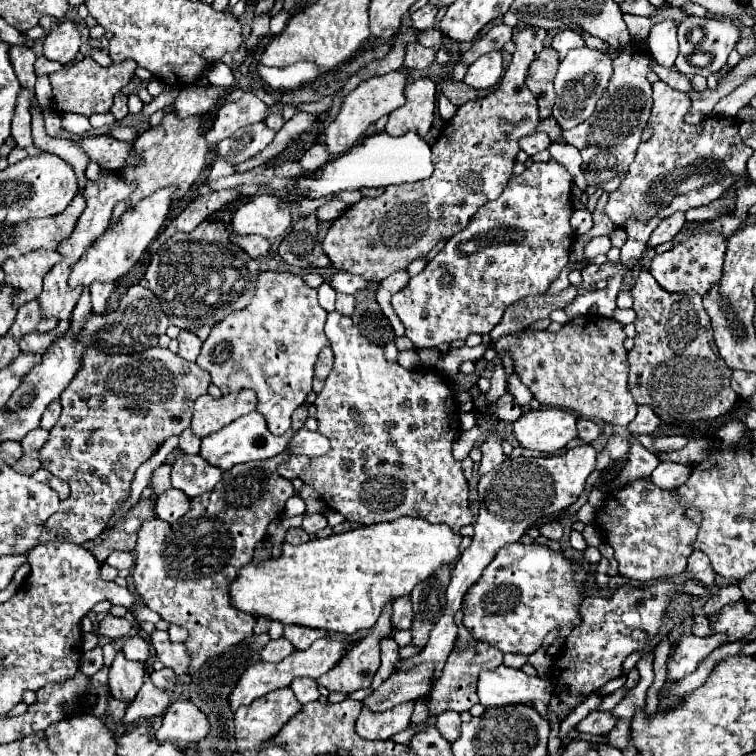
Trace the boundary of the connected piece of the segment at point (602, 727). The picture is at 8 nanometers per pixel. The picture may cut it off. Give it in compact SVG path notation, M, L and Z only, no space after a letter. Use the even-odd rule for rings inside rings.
M593 710L585 720L577 724L579 732L589 732L589 734L609 734L617 724L617 718L613 712L597 712Z

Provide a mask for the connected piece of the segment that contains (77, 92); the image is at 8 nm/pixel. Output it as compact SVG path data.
M83 58L79 62L73 62L65 66L63 70L49 74L49 82L53 86L53 108L57 112L75 112L83 116L91 116L97 112L109 112L113 106L113 96L131 82L135 76L137 64L133 60L125 60L121 64L111 66L99 66L93 58Z

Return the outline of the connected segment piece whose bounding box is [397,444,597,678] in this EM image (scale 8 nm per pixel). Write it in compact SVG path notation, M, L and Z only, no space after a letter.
M591 444L577 446L573 450L567 450L565 454L551 456L551 458L515 458L515 460L505 460L497 470L491 470L489 474L483 474L479 478L479 516L477 522L473 524L475 536L471 546L463 552L461 560L455 564L453 574L451 574L451 584L447 588L447 610L435 624L431 638L425 646L425 650L409 660L401 660L397 670L407 670L411 664L419 662L433 662L437 666L435 678L441 676L441 670L447 662L447 656L453 650L455 636L457 636L457 626L453 622L453 614L461 610L461 600L463 594L473 586L479 578L483 568L495 558L497 550L501 550L507 544L517 542L527 528L531 528L539 518L543 516L553 516L555 512L565 510L585 490L585 480L587 476L595 470L597 464L597 450Z

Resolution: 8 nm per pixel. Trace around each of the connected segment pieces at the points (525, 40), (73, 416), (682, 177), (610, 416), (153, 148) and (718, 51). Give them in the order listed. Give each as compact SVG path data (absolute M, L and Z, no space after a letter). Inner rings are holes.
M535 26L521 28L513 34L515 52L511 56L511 62L509 62L499 86L487 98L459 106L455 116L445 124L441 136L433 144L433 154L437 156L437 164L435 164L435 172L431 178L413 182L413 184L387 186L381 196L363 198L361 202L349 206L343 212L343 216L339 216L331 224L331 228L323 240L323 250L329 256L333 268L363 276L367 282L381 282L389 274L405 270L413 260L425 258L439 240L449 240L459 230L463 230L471 222L473 214L483 204L501 196L505 184L513 176L513 164L515 164L515 156L519 152L519 140L527 134L533 134L539 124L537 102L535 102L533 94L529 92L529 88L525 86L525 76L527 76L529 64L543 50L545 34L547 32L543 28L535 28Z
M89 346L89 350L85 350L81 372L77 372L77 378L73 378L73 382L61 394L63 412L57 424L51 428L47 444L39 450L41 466L71 486L71 496L63 500L59 512L45 522L39 544L83 544L97 538L105 530L115 510L125 504L125 498L129 498L129 486L137 468L147 462L169 436L181 434L189 426L193 404L207 392L209 384L211 378L205 370L201 370L195 362L183 360L167 348L153 346L139 354L103 354Z
M665 82L653 84L653 108L649 124L653 136L641 142L637 156L629 166L627 176L621 186L609 194L607 216L621 228L629 218L639 218L647 222L655 212L669 206L675 194L685 194L705 184L717 182L727 174L741 174L747 168L747 160L753 154L749 146L739 138L739 122L733 118L709 118L705 124L687 124L683 116L687 114L691 100L685 92L671 88Z
M599 314L589 316L577 316L569 320L559 332L551 334L547 330L521 330L517 334L507 334L493 342L491 346L497 350L499 356L509 354L513 358L513 370L519 376L519 380L533 392L533 398L539 400L545 406L557 406L571 412L577 412L587 418L599 418L613 426L627 426L635 414L637 414L637 402L633 402L633 396L629 392L629 364L627 364L627 352L623 348L625 342L623 324L619 324L613 318L603 318Z
M169 112L163 116L159 126L151 126L137 138L133 150L143 156L143 164L119 170L125 176L125 180L137 182L137 190L131 194L129 206L135 206L139 200L153 194L157 188L165 188L165 186L177 188L173 194L175 200L183 198L189 192L189 188L195 184L195 180L199 178L201 170L205 168L209 144L205 142L201 134L201 116L177 118L175 112Z
M687 16L679 28L677 28L677 36L679 36L679 56L675 60L675 68L683 74L701 74L701 76L709 76L709 74L717 74L721 72L721 68L727 62L727 56L731 54L731 50L735 48L735 44L741 38L741 28L735 20L731 18L697 18L697 16ZM693 28L703 28L705 30L705 40L701 44L693 44L689 40L689 34ZM695 52L709 52L711 54L711 64L705 68L697 68L689 62L689 56Z

